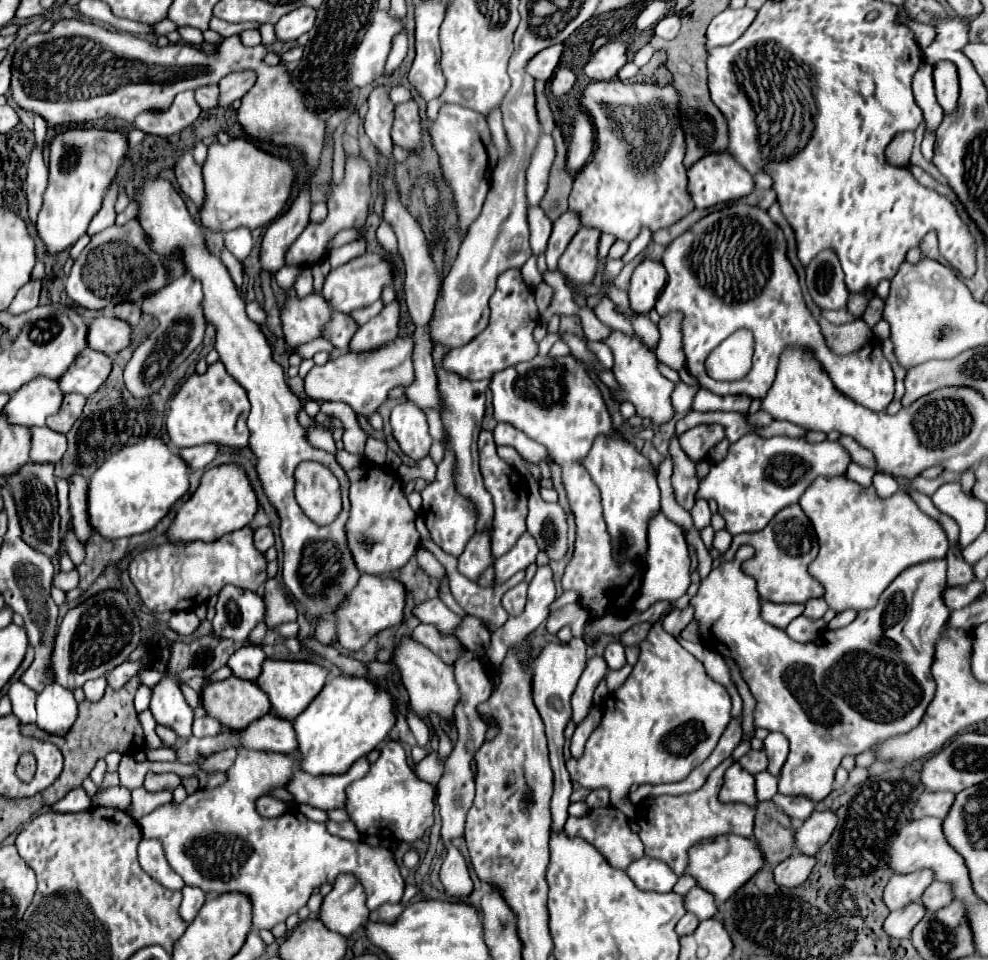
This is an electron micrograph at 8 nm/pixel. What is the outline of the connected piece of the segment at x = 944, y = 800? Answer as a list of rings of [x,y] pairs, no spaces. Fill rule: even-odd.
[[[924,790],[925,794],[919,798],[917,806],[913,808],[913,816],[915,818],[925,818],[925,816],[935,816],[941,818],[949,814],[951,804],[955,802],[955,794],[951,794],[949,790]]]

